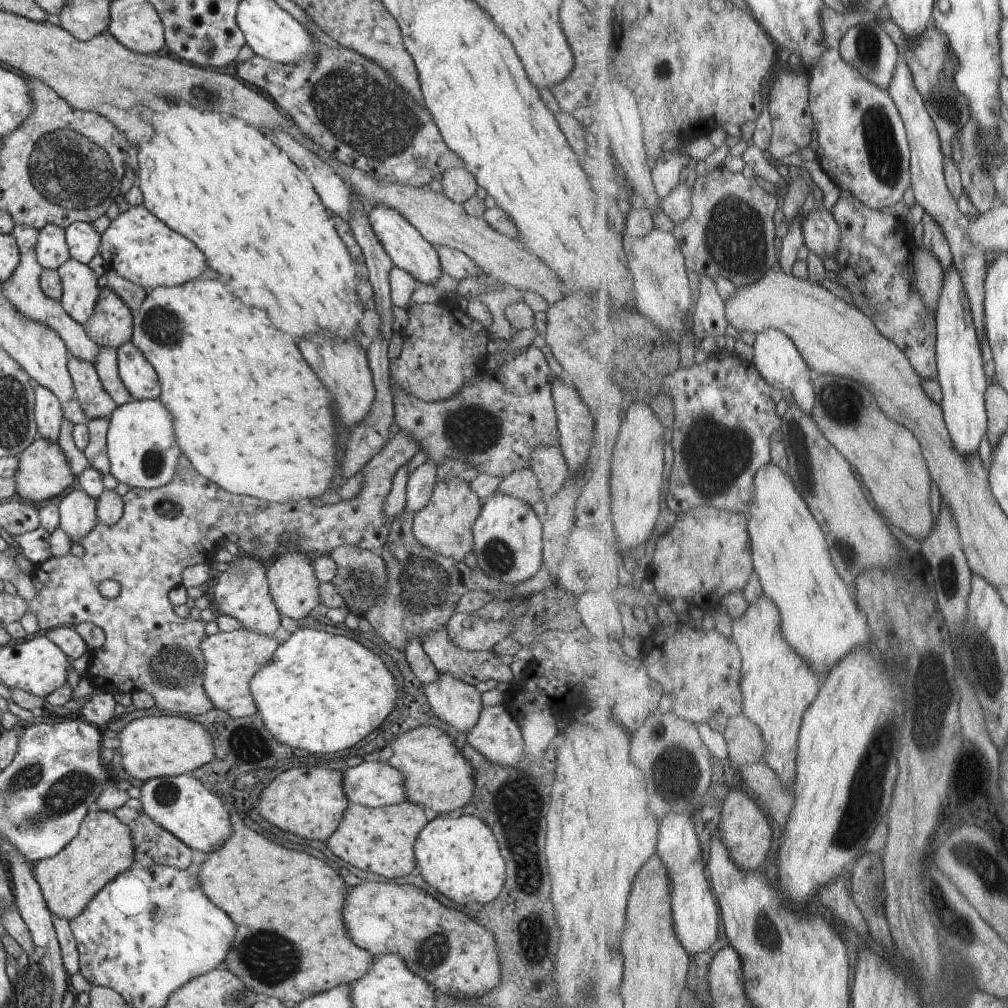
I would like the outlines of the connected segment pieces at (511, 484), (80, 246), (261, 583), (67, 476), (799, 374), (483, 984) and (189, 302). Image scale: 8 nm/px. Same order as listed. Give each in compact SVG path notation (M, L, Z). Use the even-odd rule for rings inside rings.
M522 468L522 470L516 470L505 476L497 492L524 500L529 505L544 501L538 476L532 468Z
M76 221L65 228L65 240L72 259L88 264L99 254L101 234L91 223Z
M240 550L232 563L232 566L230 564L228 569L218 577L218 582L214 586L213 608L217 614L228 614L238 622L242 622L244 629L264 636L274 636L274 632L281 626L281 614L270 594L264 562Z
M38 436L18 457L18 468L13 478L16 480L16 495L22 501L44 502L60 496L66 488L76 485L76 477L58 441L52 442Z
M774 327L759 333L754 343L752 360L774 386L784 391L788 397L787 402L798 403L807 412L814 411L818 404L818 392L816 392L816 384L814 384L817 373L806 360L800 346L796 344L796 340L788 332Z
M366 882L358 886L348 886L348 896L344 902L342 918L344 926L350 932L350 940L356 946L368 950L372 955L398 954L406 962L406 966L424 978L439 993L448 994L458 1001L482 996L493 992L500 984L502 976L502 960L496 952L496 944L490 928L472 920L464 912L442 905L424 889L411 884L398 882Z
M218 279L189 280L173 287L156 287L148 291L140 310L133 315L133 335L130 341L154 366L161 386L159 399L174 416L176 442L200 475L217 484L225 492L232 492L232 495L250 496L260 501L280 504L320 498L323 494L331 492L330 485L333 482L333 474L340 468L336 461L336 432L334 432L334 418L332 418L332 410L330 410L332 402L328 398L328 390L322 386L322 382L316 378L316 374L310 370L310 366L298 352L296 344L299 343L299 340L294 342L294 338L290 334L284 334L268 318L268 312L264 312L260 308L244 306L240 300L236 300L232 294L226 292L226 288L218 282Z

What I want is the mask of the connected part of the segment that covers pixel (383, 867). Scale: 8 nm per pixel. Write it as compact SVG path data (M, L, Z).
M408 800L383 807L350 804L332 836L326 841L338 858L366 872L376 872L384 878L400 878L410 874L417 862L414 843L420 831L428 824L423 808Z

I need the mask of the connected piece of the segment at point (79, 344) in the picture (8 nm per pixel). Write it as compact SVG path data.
M15 224L12 234L16 239L20 251L20 264L18 264L18 268L14 270L12 276L3 282L4 296L14 304L14 308L16 308L24 318L30 318L30 320L34 320L34 322L46 324L48 328L56 330L60 338L64 340L64 344L71 356L76 356L76 358L80 358L80 360L90 362L90 364L94 365L94 360L96 360L96 356L98 356L99 346L91 338L88 338L85 325L78 324L78 322L64 310L61 301L52 300L52 298L48 298L48 296L42 292L40 277L43 268L36 256L38 233L38 229L28 226L28 224Z

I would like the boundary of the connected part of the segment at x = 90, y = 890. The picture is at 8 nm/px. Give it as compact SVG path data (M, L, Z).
M93 808L84 817L78 834L58 854L35 863L33 869L48 910L70 921L80 916L103 886L130 869L134 860L135 848L130 828L116 818L114 811Z

